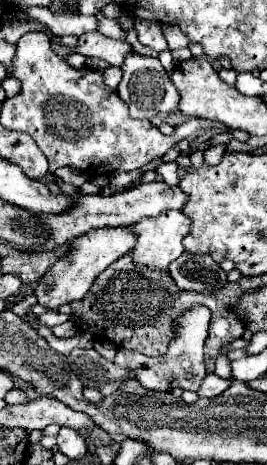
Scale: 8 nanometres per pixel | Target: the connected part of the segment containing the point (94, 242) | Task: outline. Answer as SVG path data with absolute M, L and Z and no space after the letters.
M130 226L96 228L96 230L90 230L88 234L82 234L82 236L74 238L68 252L64 254L64 258L58 258L52 264L52 268L48 270L48 274L38 282L38 286L34 290L34 294L38 298L38 304L42 304L46 308L58 308L62 304L84 298L88 288L92 286L94 278L102 270L106 270L114 260L128 254L132 250L134 242L136 242L136 234Z

